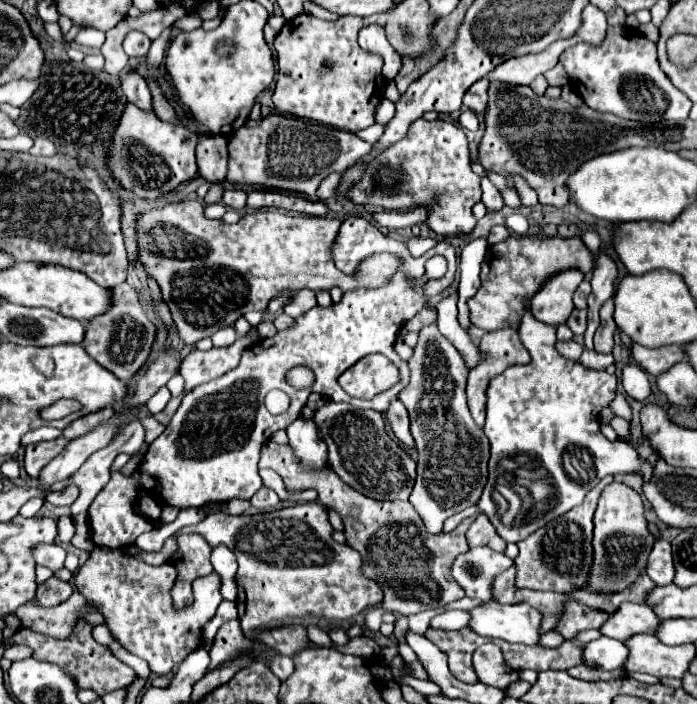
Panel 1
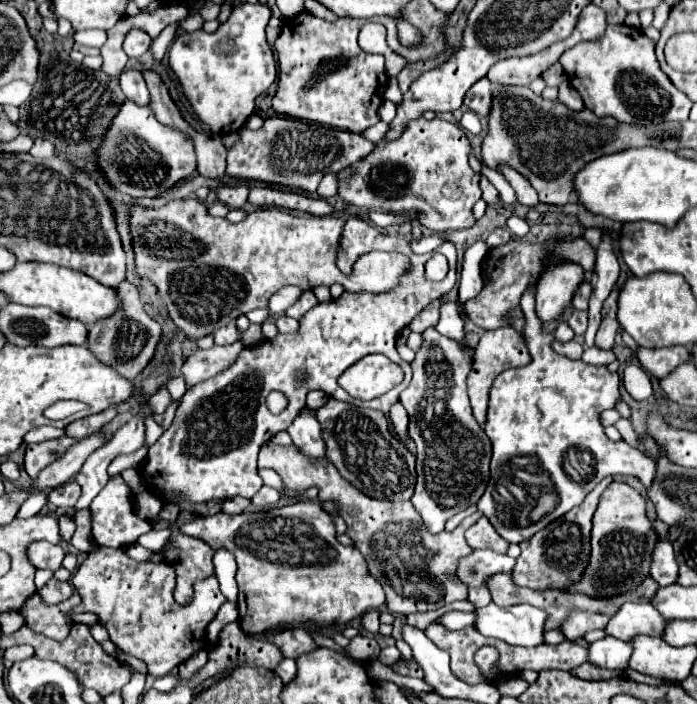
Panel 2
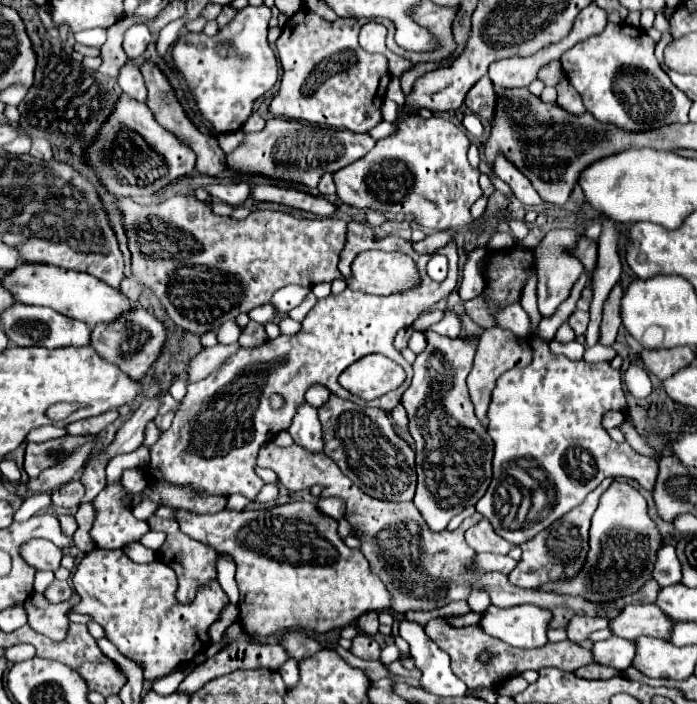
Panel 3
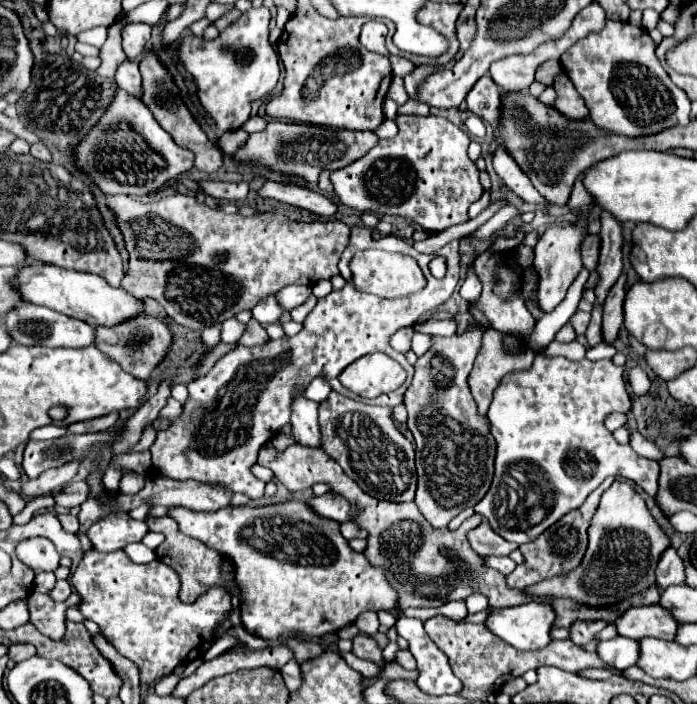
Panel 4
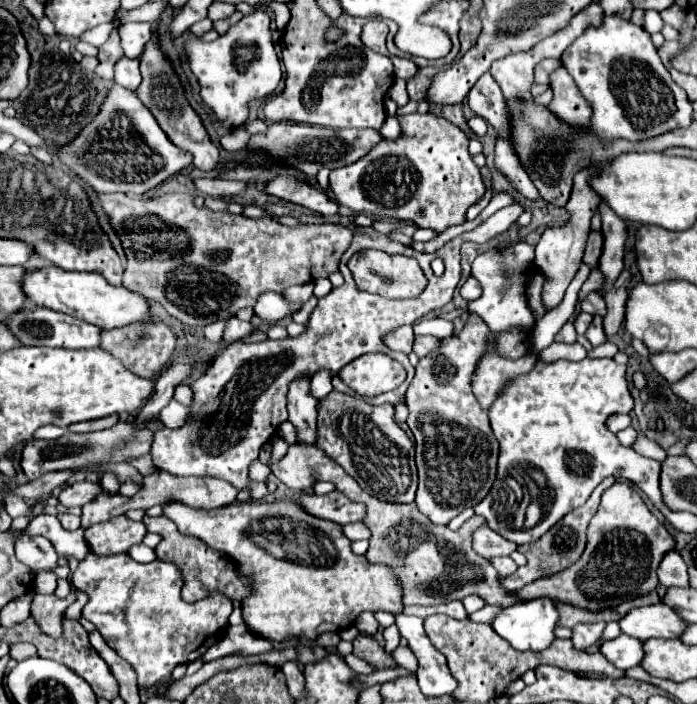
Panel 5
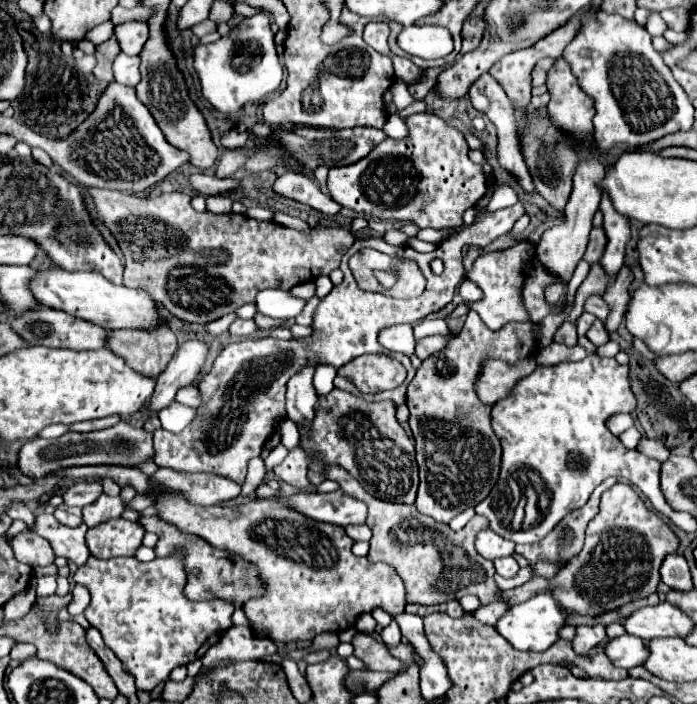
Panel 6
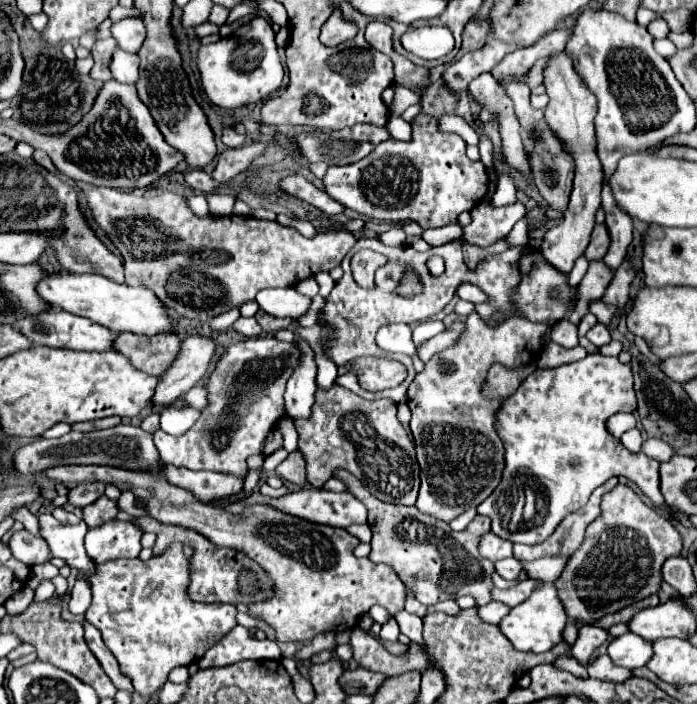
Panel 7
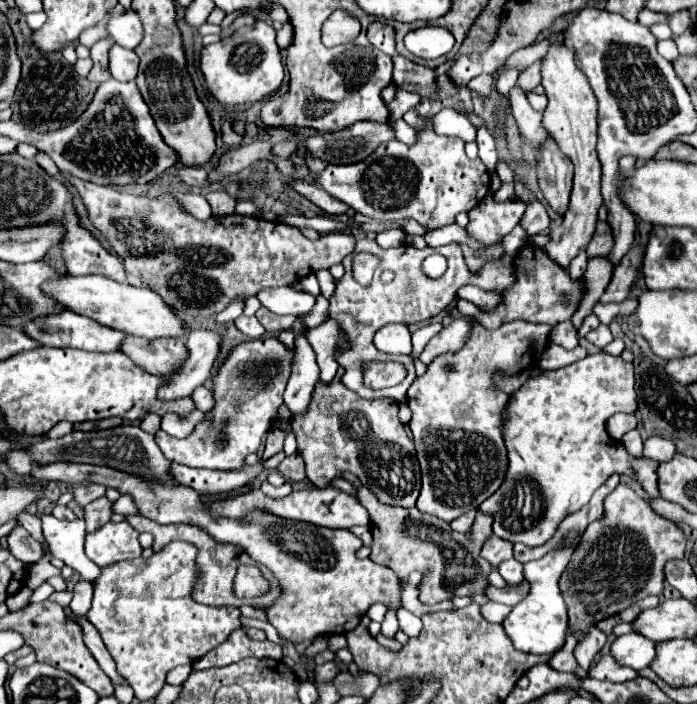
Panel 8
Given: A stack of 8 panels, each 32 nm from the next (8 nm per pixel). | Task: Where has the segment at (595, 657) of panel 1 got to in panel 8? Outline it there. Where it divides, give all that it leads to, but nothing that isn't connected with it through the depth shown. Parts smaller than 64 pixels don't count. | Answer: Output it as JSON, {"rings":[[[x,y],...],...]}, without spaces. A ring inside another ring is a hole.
{"rings":[[[634,632],[634,634],[618,636],[616,642],[612,644],[610,652],[624,666],[630,666],[634,670],[642,670],[642,668],[648,668],[654,662],[656,642]]]}

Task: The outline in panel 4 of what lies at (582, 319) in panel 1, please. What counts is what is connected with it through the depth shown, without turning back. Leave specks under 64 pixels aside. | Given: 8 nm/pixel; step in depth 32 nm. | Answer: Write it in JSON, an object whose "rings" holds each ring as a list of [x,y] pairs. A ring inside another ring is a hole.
{"rings":[[[578,310],[578,312],[572,316],[572,320],[570,320],[570,324],[574,326],[574,330],[576,330],[578,336],[586,332],[588,322],[590,322],[590,314],[588,314],[588,312],[582,312],[582,310]]]}

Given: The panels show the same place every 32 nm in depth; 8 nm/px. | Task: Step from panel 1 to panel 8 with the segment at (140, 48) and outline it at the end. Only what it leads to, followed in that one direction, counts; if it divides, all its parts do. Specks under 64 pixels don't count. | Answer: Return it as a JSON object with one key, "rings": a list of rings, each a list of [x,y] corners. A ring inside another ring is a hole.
{"rings":[[[126,10],[124,14],[112,18],[108,22],[108,32],[124,48],[130,48],[130,50],[136,48],[142,40],[142,24],[138,20],[138,14],[132,10]]]}

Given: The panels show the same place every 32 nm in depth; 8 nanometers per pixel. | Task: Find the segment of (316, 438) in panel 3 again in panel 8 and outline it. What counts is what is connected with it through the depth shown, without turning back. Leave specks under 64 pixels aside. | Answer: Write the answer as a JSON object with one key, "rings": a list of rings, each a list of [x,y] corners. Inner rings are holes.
{"rings":[[[300,334],[294,342],[294,358],[292,358],[292,374],[284,392],[284,402],[292,410],[292,414],[304,414],[314,392],[314,384],[320,378],[320,368],[316,364],[316,352],[304,334]]]}

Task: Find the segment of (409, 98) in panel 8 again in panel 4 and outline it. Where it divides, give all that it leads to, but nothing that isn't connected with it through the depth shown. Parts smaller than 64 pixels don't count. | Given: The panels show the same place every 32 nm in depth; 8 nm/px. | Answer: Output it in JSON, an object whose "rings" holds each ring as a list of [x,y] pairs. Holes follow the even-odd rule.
{"rings":[[[394,78],[394,80],[392,80],[390,90],[388,90],[388,98],[392,98],[398,106],[406,104],[408,94],[406,94],[406,90],[404,90],[404,80],[402,80],[402,78]]]}

